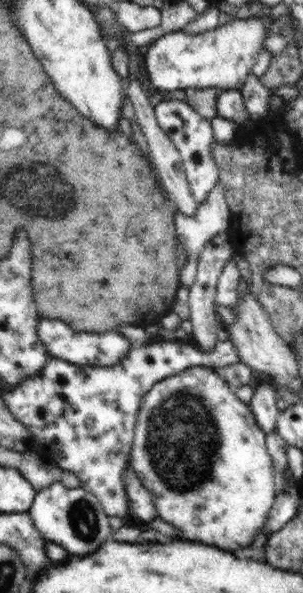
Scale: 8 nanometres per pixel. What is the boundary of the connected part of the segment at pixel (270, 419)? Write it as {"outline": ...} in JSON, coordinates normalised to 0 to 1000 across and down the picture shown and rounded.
{"outline":[[[898,644],[858,648],[838,659],[822,686],[832,691],[838,707],[881,734],[911,725],[914,705],[924,691],[914,690],[911,675],[917,656]]]}

